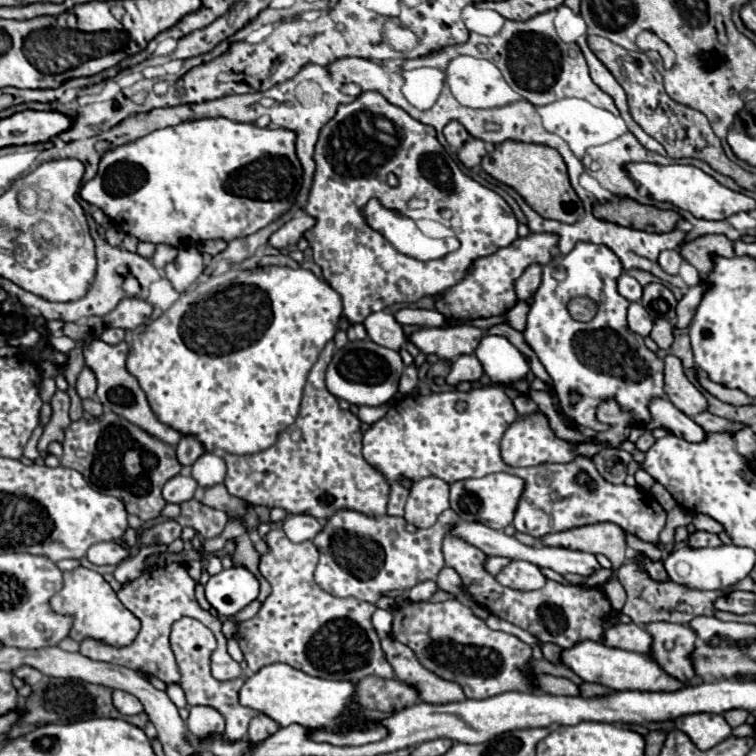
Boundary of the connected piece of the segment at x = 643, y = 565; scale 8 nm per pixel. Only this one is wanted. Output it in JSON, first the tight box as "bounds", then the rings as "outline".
{"bounds":[639,555,665,581],"outline":[[[643,555],[643,561],[639,563],[639,569],[645,571],[653,581],[665,581],[663,561],[651,561],[647,555]]]}

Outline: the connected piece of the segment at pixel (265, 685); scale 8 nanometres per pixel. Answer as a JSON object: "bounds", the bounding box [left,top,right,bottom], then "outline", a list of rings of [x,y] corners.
{"bounds":[239,663,385,745],"outline":[[[273,663],[261,667],[257,673],[245,679],[243,687],[239,689],[239,703],[269,715],[281,727],[299,723],[309,729],[315,729],[313,739],[329,745],[365,745],[371,743],[371,739],[383,739],[385,727],[371,727],[369,731],[353,731],[345,735],[337,731],[339,723],[367,721],[365,717],[359,715],[345,715],[345,711],[353,711],[353,709],[359,711],[359,705],[353,703],[353,691],[355,685],[349,681],[327,681],[327,679],[305,675],[303,671],[297,671],[285,663]]]}

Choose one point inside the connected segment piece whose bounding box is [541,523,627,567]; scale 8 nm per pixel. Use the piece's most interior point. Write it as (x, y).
(608, 539)

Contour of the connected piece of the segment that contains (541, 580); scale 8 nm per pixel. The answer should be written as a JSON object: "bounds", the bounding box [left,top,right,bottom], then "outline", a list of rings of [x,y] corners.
{"bounds":[496,561,547,591],"outline":[[[511,561],[509,569],[501,570],[496,579],[503,586],[521,589],[521,591],[541,589],[547,581],[537,565],[525,563],[525,561]]]}

